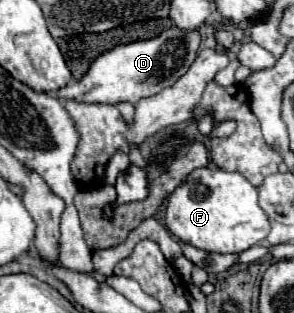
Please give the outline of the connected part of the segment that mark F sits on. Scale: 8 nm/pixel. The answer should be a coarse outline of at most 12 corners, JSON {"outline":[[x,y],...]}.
{"outline":[[194,169],[166,227],[208,253],[242,253],[270,231],[240,173]]}

